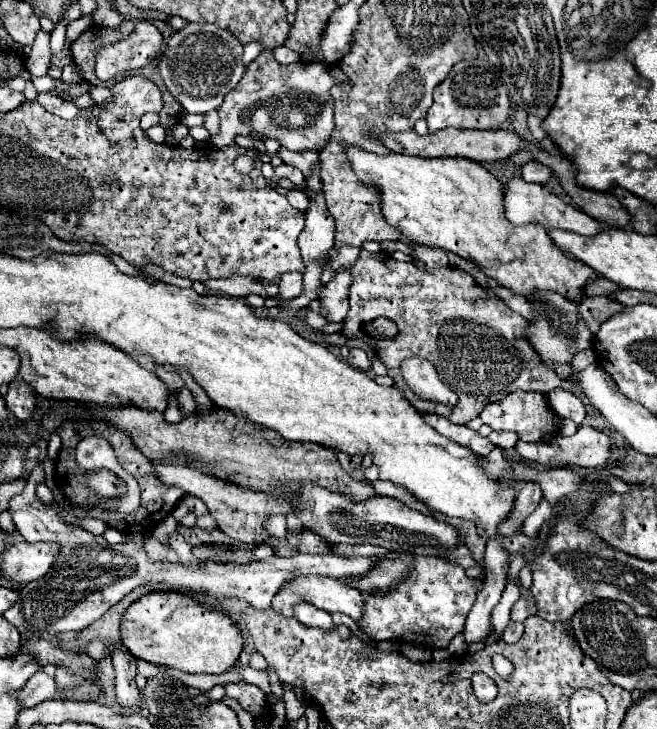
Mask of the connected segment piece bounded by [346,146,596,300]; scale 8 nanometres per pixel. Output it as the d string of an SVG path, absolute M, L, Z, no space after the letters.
M358 146L346 148L346 154L356 176L364 184L376 188L380 196L382 214L394 228L400 228L404 236L412 238L416 244L440 246L448 252L458 254L460 258L472 260L482 268L486 276L498 280L498 284L510 288L516 294L530 296L530 290L554 290L562 296L568 296L570 300L580 300L586 280L596 274L590 266L584 266L580 260L568 258L564 252L560 252L560 248L552 242L544 226L514 226L504 216L502 182L470 158L420 158L398 152L378 156Z

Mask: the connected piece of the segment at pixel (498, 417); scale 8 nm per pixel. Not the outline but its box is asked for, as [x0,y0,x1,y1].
[480,390,560,442]

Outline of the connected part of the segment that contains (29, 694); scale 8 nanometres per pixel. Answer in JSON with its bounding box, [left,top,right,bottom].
[20,670,56,708]

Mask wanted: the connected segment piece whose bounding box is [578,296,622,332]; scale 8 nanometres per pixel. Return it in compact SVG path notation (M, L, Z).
M592 296L592 298L584 298L578 308L580 308L580 314L584 316L590 332L596 332L600 328L600 324L604 320L608 320L608 316L616 314L622 306L614 300L610 300L608 296Z

